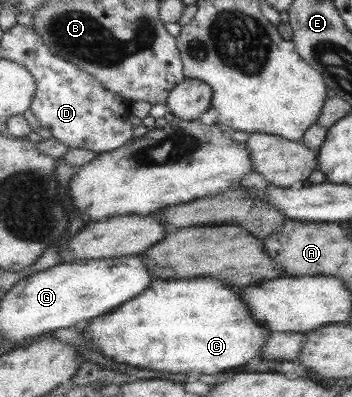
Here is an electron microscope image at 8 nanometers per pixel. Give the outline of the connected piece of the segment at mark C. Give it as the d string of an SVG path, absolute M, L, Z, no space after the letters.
M211 276L179 281L154 278L131 303L86 325L81 335L87 337L95 352L101 349L100 353L119 363L133 363L133 367L163 373L199 371L205 375L221 373L260 357L269 333L247 313L237 289L226 287Z

